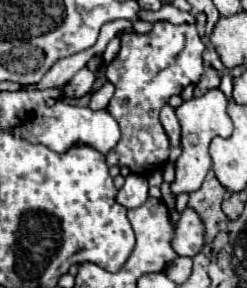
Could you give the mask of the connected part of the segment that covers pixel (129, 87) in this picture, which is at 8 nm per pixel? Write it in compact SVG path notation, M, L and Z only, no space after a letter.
M158 21L146 35L126 33L122 37L120 53L105 71L108 81L116 87L116 93L106 109L120 123L122 131L122 139L106 155L106 163L110 167L126 165L132 173L142 175L160 169L168 161L170 141L158 121L158 113L172 95L180 95L184 87L200 81L202 51L204 43L196 31L196 25Z

